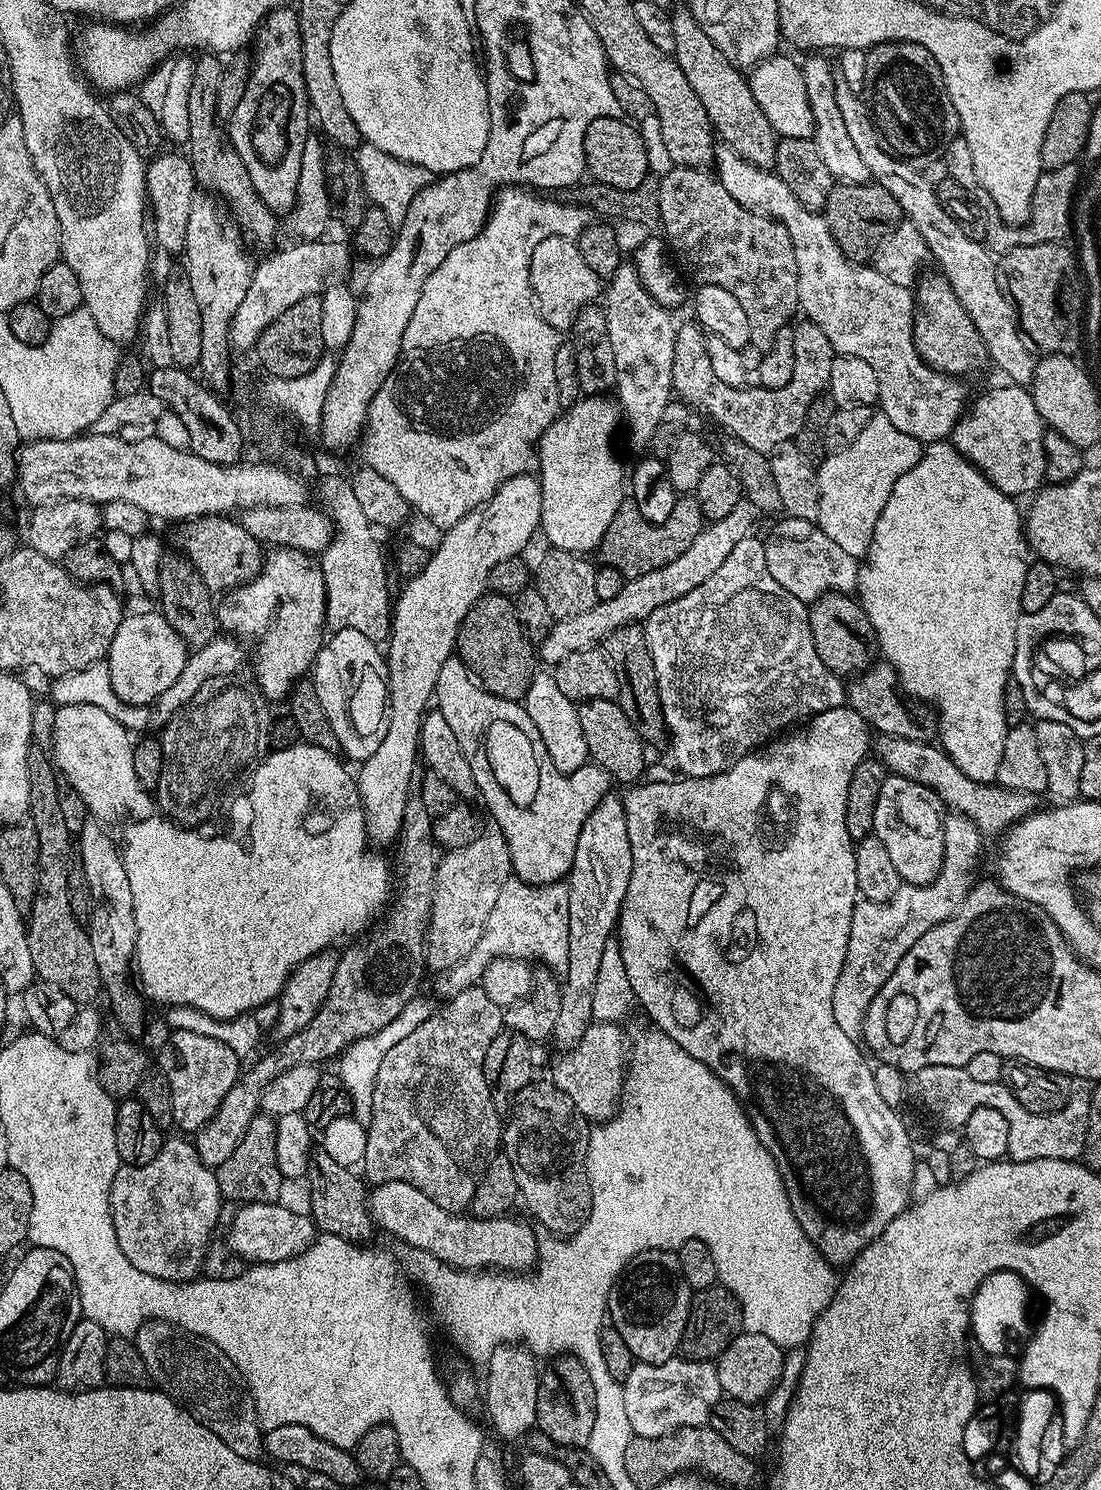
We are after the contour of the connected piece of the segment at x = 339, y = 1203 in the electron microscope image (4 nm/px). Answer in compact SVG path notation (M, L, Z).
M320 1146L313 1151L312 1161L308 1164L306 1184L312 1189L308 1192L308 1204L312 1223L321 1233L341 1236L353 1242L368 1242L374 1231L372 1215L369 1212L369 1189L364 1189L365 1181L351 1168L338 1166L330 1154Z

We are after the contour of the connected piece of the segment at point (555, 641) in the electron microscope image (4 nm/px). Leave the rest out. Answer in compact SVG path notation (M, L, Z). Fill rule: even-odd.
M741 498L738 506L734 506L734 510L726 514L726 518L705 523L698 538L694 538L694 542L690 542L690 547L683 554L678 554L674 562L669 562L667 566L661 566L658 570L650 570L650 574L625 580L622 591L615 598L597 600L594 606L590 606L590 610L582 610L582 614L556 620L553 628L545 634L544 641L541 644L539 641L539 659L543 663L545 660L548 666L558 665L562 658L570 654L597 647L607 636L614 634L614 630L647 620L650 614L654 614L654 610L658 610L658 606L666 606L682 598L682 594L690 594L694 586L702 586L702 582L706 582L706 578L710 578L710 574L714 574L714 570L718 570L718 566L722 566L722 562L730 558L730 553L734 551L734 546L738 546L738 542L753 535L752 523L756 519L758 513L752 507L752 503L747 498Z

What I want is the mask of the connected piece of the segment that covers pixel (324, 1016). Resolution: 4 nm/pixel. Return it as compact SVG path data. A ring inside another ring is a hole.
M409 795L404 824L400 827L398 843L394 848L396 851L394 868L395 871L396 868L400 871L400 881L397 884L395 881L394 899L387 905L386 911L383 913L383 916L385 915L384 925L381 928L373 927L367 935L360 938L365 938L365 940L360 940L346 949L344 953L342 951L339 953L328 996L314 1014L314 1018L310 1018L308 1025L302 1030L298 1030L298 1034L281 1039L280 1045L273 1052L266 1053L253 1068L245 1067L234 1082L234 1086L230 1086L230 1094L226 1094L226 1098L222 1098L222 1106L218 1106L218 1114L214 1114L214 1118L210 1122L206 1122L206 1126L202 1126L200 1131L195 1133L194 1143L198 1150L198 1158L202 1158L202 1162L208 1168L213 1170L220 1168L222 1162L226 1162L226 1158L230 1158L230 1154L234 1154L234 1146L238 1146L238 1142L242 1142L242 1134L246 1134L246 1126L250 1126L250 1122L261 1111L260 1099L264 1088L274 1078L278 1078L278 1074L288 1072L299 1064L319 1065L320 1060L328 1060L331 1056L339 1057L353 1041L361 1040L382 1030L382 1026L390 1026L390 1022L394 1022L394 1018L398 1018L398 1014L402 1014L402 1006L406 1006L406 1002L410 1002L421 991L420 979L423 978L424 972L426 973L428 915L432 909L432 889L436 887L436 871L440 865L438 845L432 833L433 819L434 817L430 814L426 814L426 806L422 806L420 795Z

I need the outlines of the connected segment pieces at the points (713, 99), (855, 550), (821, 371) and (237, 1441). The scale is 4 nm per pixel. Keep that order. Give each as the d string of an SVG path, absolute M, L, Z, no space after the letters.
M680 6L676 13L673 11L670 19L674 34L674 58L678 66L682 66L682 74L686 74L686 82L694 86L698 102L706 106L706 114L712 119L715 135L746 162L759 168L771 169L776 163L778 137L754 100L749 77L733 66L726 54L718 50L718 46L714 46L706 30L698 26L687 6Z
M882 414L873 415L866 422L862 434L850 442L841 452L834 452L825 455L819 461L816 477L818 478L818 521L820 528L826 534L826 538L831 538L837 546L842 546L846 554L862 558L868 553L868 547L874 534L874 526L878 522L878 514L882 514L882 506L890 498L890 490L894 490L894 482L906 474L916 465L922 455L922 445L920 441L910 438L910 434L902 434L890 418Z
M801 319L800 325L792 328L794 338L794 378L786 382L781 388L762 388L759 386L745 386L735 388L726 386L726 382L718 382L714 369L706 363L704 341L706 333L699 323L676 325L674 338L674 366L672 367L672 387L677 397L681 396L688 404L701 408L714 423L720 428L725 428L732 435L733 441L750 446L750 450L771 454L776 451L779 444L795 441L806 422L806 414L810 410L810 402L818 398L827 389L830 382L830 366L834 366L834 358L838 353L830 346L830 338L822 331L813 320Z
M146 1320L137 1330L134 1343L138 1354L142 1354L142 1362L146 1362L149 1381L159 1391L182 1405L199 1424L218 1434L234 1454L247 1460L261 1459L264 1438L254 1398L234 1362L214 1342L164 1320Z

